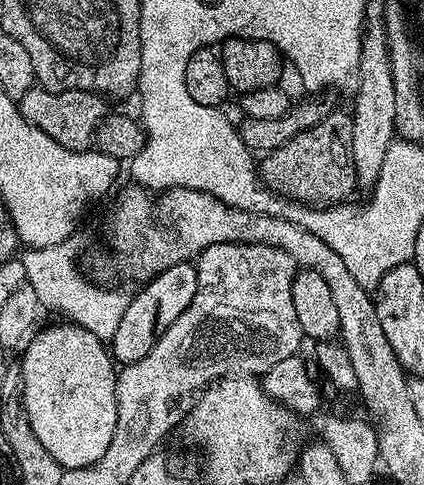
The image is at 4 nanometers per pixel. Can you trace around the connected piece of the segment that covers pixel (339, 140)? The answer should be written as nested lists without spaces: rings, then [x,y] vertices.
[[[330,112],[315,128],[307,128],[307,132],[299,132],[287,144],[268,151],[265,158],[259,162],[259,177],[268,190],[273,190],[282,198],[289,198],[293,202],[310,208],[324,208],[326,206],[340,206],[348,203],[353,190],[358,189],[355,176],[355,164],[353,163],[353,149],[351,148],[352,117],[348,113],[337,114]]]

